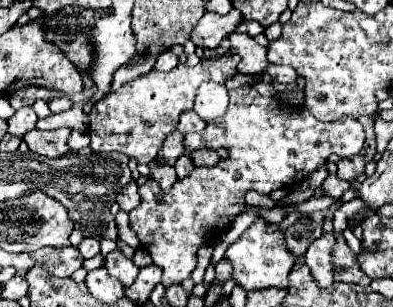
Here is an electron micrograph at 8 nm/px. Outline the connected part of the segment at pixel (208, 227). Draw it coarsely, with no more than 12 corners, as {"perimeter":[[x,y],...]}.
{"perimeter":[[229,90],[225,116],[185,136],[227,148],[173,190],[139,186],[129,226],[165,286],[197,248],[331,154],[359,154],[363,126]]}

